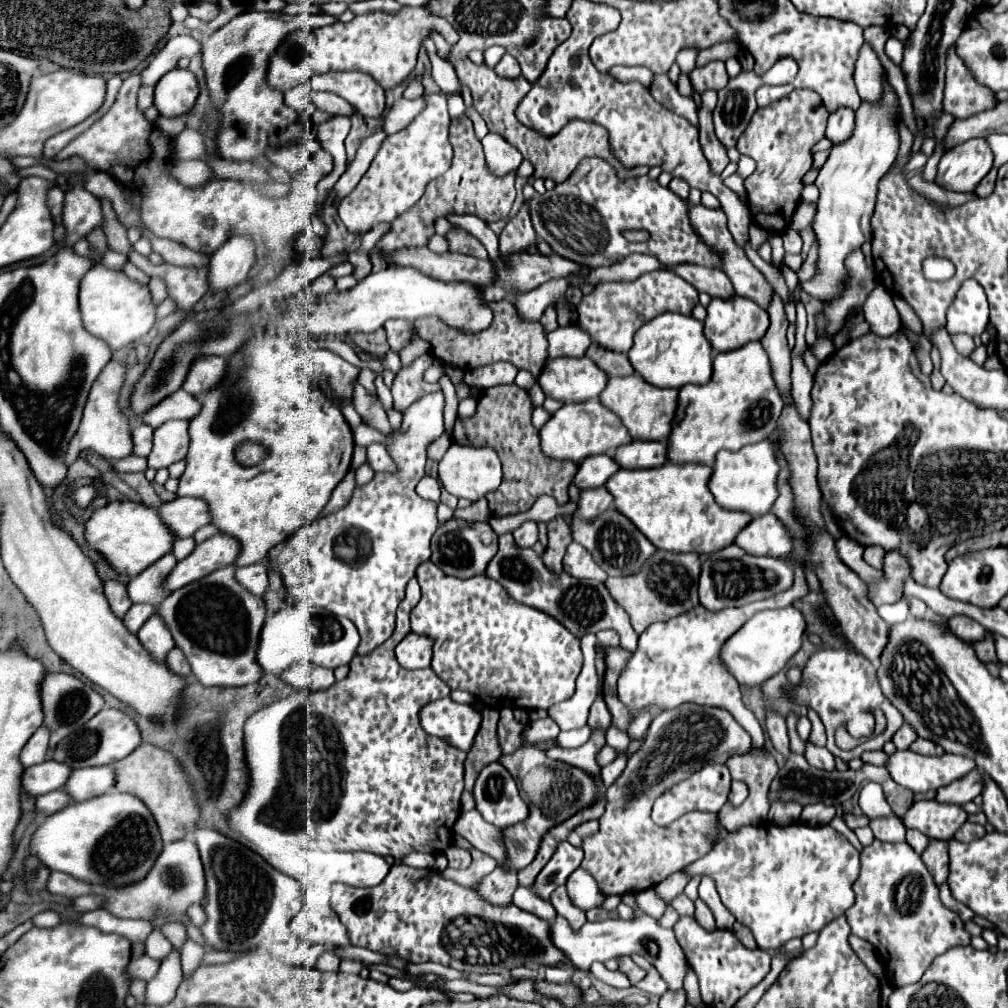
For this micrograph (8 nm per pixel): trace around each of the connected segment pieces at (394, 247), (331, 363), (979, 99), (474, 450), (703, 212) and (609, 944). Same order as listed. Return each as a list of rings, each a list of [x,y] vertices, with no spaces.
[[[457,120],[451,122],[451,144],[453,144],[453,164],[451,168],[429,182],[425,194],[421,200],[405,214],[401,214],[393,224],[391,230],[377,242],[377,254],[371,258],[373,272],[379,272],[383,268],[389,268],[389,264],[383,260],[383,254],[393,254],[403,248],[419,248],[427,246],[429,238],[435,234],[435,220],[445,218],[447,214],[471,214],[481,218],[483,222],[495,222],[509,214],[511,204],[515,200],[515,172],[509,176],[503,176],[497,180],[497,176],[489,176],[489,170],[485,168],[485,156],[481,152],[481,142],[477,140],[473,132],[471,120]]]
[[[319,348],[315,350],[315,372],[317,376],[325,376],[327,384],[337,396],[351,398],[353,396],[353,380],[359,374],[359,368],[345,362],[341,356],[331,350]]]
[[[951,48],[947,60],[945,98],[943,98],[945,112],[953,114],[955,118],[965,118],[981,110],[993,108],[993,104],[997,104],[995,96],[987,88],[981,88],[981,84],[977,84],[973,76],[969,76],[969,70],[961,64],[961,58],[953,54]]]
[[[451,444],[443,460],[439,462],[439,480],[445,486],[447,492],[451,492],[457,498],[467,498],[467,500],[479,500],[489,492],[495,492],[503,480],[503,468],[497,452],[489,446],[459,446]]]
[[[699,204],[699,206],[689,206],[687,216],[689,216],[689,224],[691,224],[693,232],[703,240],[703,244],[707,244],[711,252],[719,254],[719,258],[721,258],[721,270],[729,276],[729,280],[731,280],[735,292],[737,292],[739,296],[757,300],[757,304],[761,304],[761,308],[767,308],[767,306],[769,306],[771,284],[769,284],[769,282],[765,280],[765,276],[749,262],[749,258],[745,256],[743,248],[737,246],[737,242],[733,240],[731,232],[727,230],[727,224],[725,224],[725,212],[723,212],[723,210],[709,210],[709,208],[705,208],[703,204]]]
[[[637,910],[635,920],[587,922],[581,930],[573,930],[563,916],[557,916],[549,924],[549,934],[551,934],[553,946],[559,948],[565,954],[565,958],[569,958],[569,962],[575,964],[583,972],[587,972],[593,962],[605,962],[609,958],[623,956],[623,954],[641,954],[643,958],[647,958],[657,968],[657,972],[667,982],[669,990],[681,990],[683,988],[683,978],[687,972],[687,958],[685,958],[681,946],[677,944],[673,930],[661,928],[655,918],[645,916],[639,910]]]

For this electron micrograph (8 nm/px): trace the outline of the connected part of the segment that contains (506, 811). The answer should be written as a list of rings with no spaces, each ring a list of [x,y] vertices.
[[[491,762],[481,770],[473,786],[473,798],[485,822],[499,828],[525,820],[529,812],[517,792],[513,776],[499,762]]]

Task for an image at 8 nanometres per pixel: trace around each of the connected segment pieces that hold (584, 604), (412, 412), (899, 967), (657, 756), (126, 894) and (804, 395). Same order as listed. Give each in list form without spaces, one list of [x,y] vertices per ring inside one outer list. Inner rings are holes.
[[[501,534],[499,536],[499,550],[487,564],[487,576],[493,580],[499,580],[509,596],[515,596],[517,602],[523,602],[527,606],[539,608],[547,614],[551,614],[555,620],[559,620],[569,632],[573,632],[577,638],[585,636],[585,632],[595,634],[599,630],[613,628],[621,636],[621,646],[625,650],[637,648],[637,632],[633,630],[629,622],[629,614],[611,598],[607,586],[597,580],[583,580],[581,582],[567,572],[553,574],[531,548],[523,550],[515,544],[513,534]],[[579,612],[581,612],[581,624],[579,624]]]
[[[443,392],[423,396],[409,410],[405,410],[401,426],[397,430],[393,430],[393,434],[389,434],[389,436],[383,436],[379,430],[365,426],[365,424],[357,426],[353,430],[357,444],[369,444],[369,442],[383,444],[387,448],[391,460],[395,462],[397,470],[393,474],[375,472],[371,482],[355,486],[347,506],[339,508],[333,514],[327,514],[325,518],[321,516],[315,522],[299,528],[297,532],[293,532],[287,540],[277,544],[267,554],[269,570],[279,572],[279,576],[283,578],[286,608],[287,606],[325,608],[333,614],[349,618],[361,634],[361,644],[357,648],[358,656],[369,654],[373,648],[383,644],[393,634],[395,610],[397,610],[399,602],[405,598],[405,586],[415,576],[417,566],[431,558],[429,542],[439,526],[437,502],[421,498],[415,492],[415,486],[425,476],[425,462],[427,462],[429,444],[445,432],[443,406],[445,406]]]
[[[873,840],[873,844],[865,846],[861,852],[861,874],[853,884],[855,904],[849,908],[849,926],[851,932],[867,942],[871,942],[887,968],[887,978],[893,986],[907,986],[921,980],[923,972],[929,964],[955,946],[967,946],[971,942],[971,934],[965,930],[963,920],[949,908],[943,906],[939,898],[939,888],[923,864],[921,856],[907,842],[881,842]]]
[[[683,704],[681,708],[659,712],[653,722],[649,724],[649,730],[643,738],[643,744],[637,752],[633,752],[627,760],[627,766],[623,774],[607,788],[607,802],[605,802],[605,814],[599,818],[599,832],[583,840],[583,862],[581,868],[587,870],[599,890],[603,894],[637,894],[641,890],[653,888],[655,884],[663,882],[667,876],[679,872],[685,864],[691,864],[693,860],[699,860],[713,848],[711,836],[715,834],[715,814],[701,814],[693,812],[689,816],[683,816],[681,820],[675,820],[669,828],[657,828],[651,820],[651,806],[665,790],[679,784],[681,780],[689,778],[693,772],[697,772],[705,764],[725,764],[727,758],[733,754],[749,754],[757,748],[751,742],[751,736],[733,720],[733,716],[721,708],[705,708],[697,704]]]
[[[177,840],[177,842],[163,846],[163,852],[159,854],[159,858],[153,864],[153,868],[149,870],[149,874],[135,884],[109,888],[103,884],[77,880],[69,874],[63,874],[63,872],[51,872],[49,882],[47,882],[47,890],[51,894],[65,896],[69,900],[83,896],[83,894],[99,894],[105,898],[101,908],[105,908],[109,914],[113,914],[117,918],[147,920],[147,922],[151,922],[151,926],[155,930],[159,930],[161,926],[185,916],[189,906],[205,902],[205,874],[203,874],[203,864],[199,858],[197,844],[193,840]]]
[[[799,300],[801,306],[797,306],[797,344],[791,352],[791,360],[793,360],[793,370],[791,370],[791,382],[793,382],[793,400],[797,404],[797,410],[799,414],[807,420],[809,416],[809,392],[811,392],[811,386],[813,386],[813,374],[805,368],[803,364],[803,358],[801,354],[805,352],[807,344],[805,344],[805,332],[807,328],[807,313],[803,302]]]

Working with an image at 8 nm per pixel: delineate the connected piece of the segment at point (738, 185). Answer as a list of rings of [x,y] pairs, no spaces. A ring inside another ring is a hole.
[[[733,174],[733,176],[725,178],[723,184],[725,184],[729,190],[733,190],[733,192],[739,196],[739,200],[743,200],[743,204],[747,204],[747,192],[745,192],[745,186],[743,186],[743,178],[739,178],[737,174]]]

